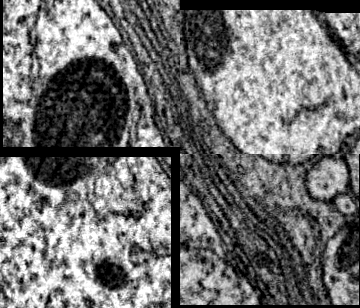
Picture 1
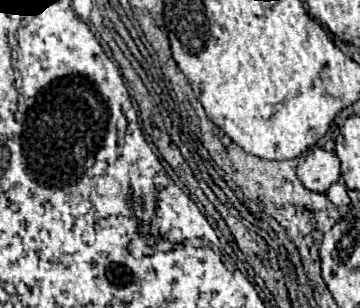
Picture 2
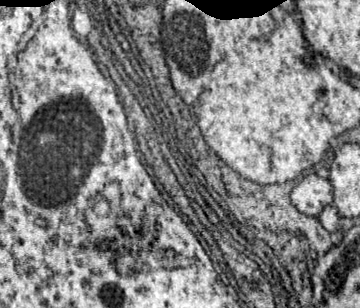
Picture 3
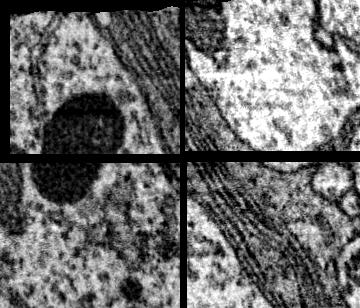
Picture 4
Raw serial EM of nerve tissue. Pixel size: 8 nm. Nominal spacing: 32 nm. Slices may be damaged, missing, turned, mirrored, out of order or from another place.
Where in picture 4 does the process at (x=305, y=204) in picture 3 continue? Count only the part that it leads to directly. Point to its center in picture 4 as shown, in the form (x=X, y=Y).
(x=332, y=180)

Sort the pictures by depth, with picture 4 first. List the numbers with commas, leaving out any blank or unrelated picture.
4, 3, 2, 1

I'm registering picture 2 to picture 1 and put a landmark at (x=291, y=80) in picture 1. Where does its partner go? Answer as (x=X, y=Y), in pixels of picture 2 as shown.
(x=276, y=63)

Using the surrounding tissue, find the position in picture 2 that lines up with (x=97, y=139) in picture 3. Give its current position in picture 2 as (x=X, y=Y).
(x=101, y=119)

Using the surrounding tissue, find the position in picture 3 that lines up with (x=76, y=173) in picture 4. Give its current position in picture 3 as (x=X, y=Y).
(x=62, y=179)

